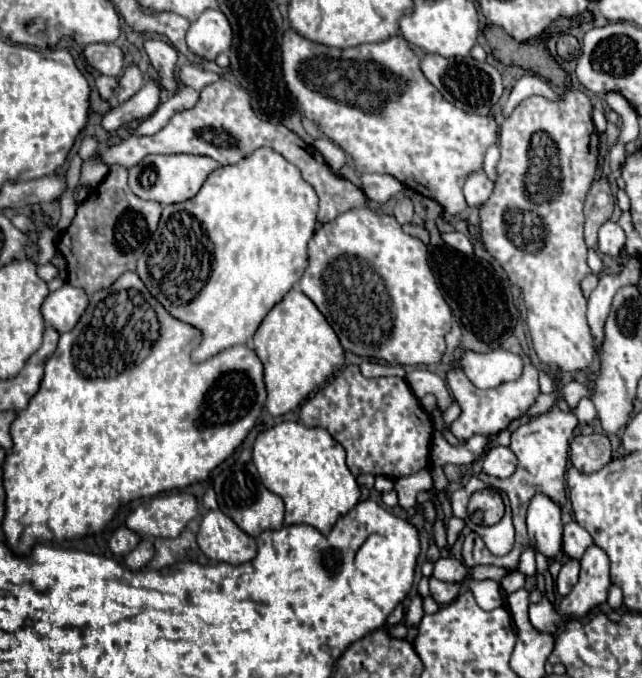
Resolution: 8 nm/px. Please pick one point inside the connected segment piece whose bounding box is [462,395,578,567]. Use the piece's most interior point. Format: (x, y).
(541, 446)

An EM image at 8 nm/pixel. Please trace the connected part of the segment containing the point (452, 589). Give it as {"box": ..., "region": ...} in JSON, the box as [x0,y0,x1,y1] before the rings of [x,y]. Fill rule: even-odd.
{"box":[430,579,460,603],"region":[[[430,579],[430,595],[440,603],[452,603],[460,593],[460,583],[446,583],[446,581],[438,581],[438,579]]]}

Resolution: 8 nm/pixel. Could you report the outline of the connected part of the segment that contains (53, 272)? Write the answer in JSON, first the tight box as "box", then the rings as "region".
{"box":[38,261,58,283],"region":[[[48,261],[48,263],[44,263],[44,265],[38,267],[38,275],[48,283],[48,281],[52,281],[54,277],[58,277],[58,267],[56,267],[52,261]]]}

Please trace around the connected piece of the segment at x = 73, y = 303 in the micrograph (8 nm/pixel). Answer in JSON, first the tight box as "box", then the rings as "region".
{"box":[42,283,90,333],"region":[[[66,283],[64,287],[60,287],[58,291],[54,291],[46,297],[46,301],[42,303],[42,317],[58,333],[66,333],[66,331],[74,329],[74,325],[86,311],[88,303],[90,303],[90,299],[88,299],[86,291]]]}

